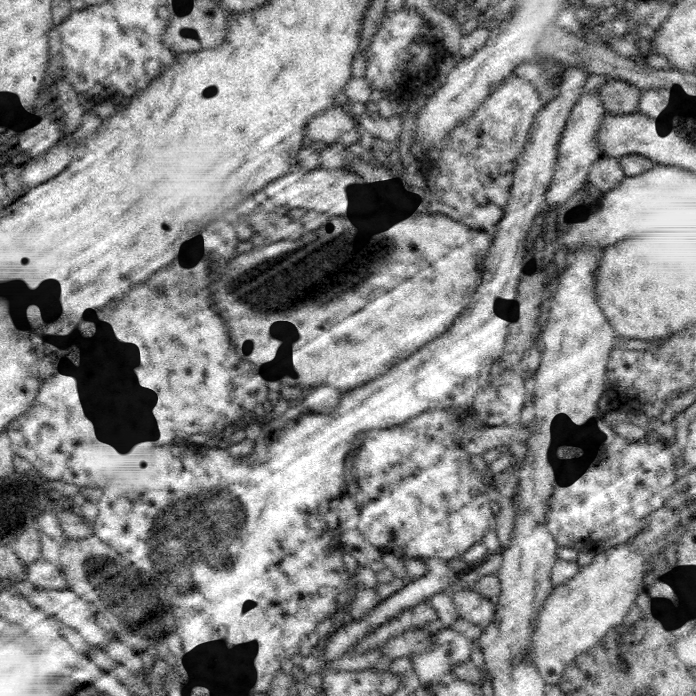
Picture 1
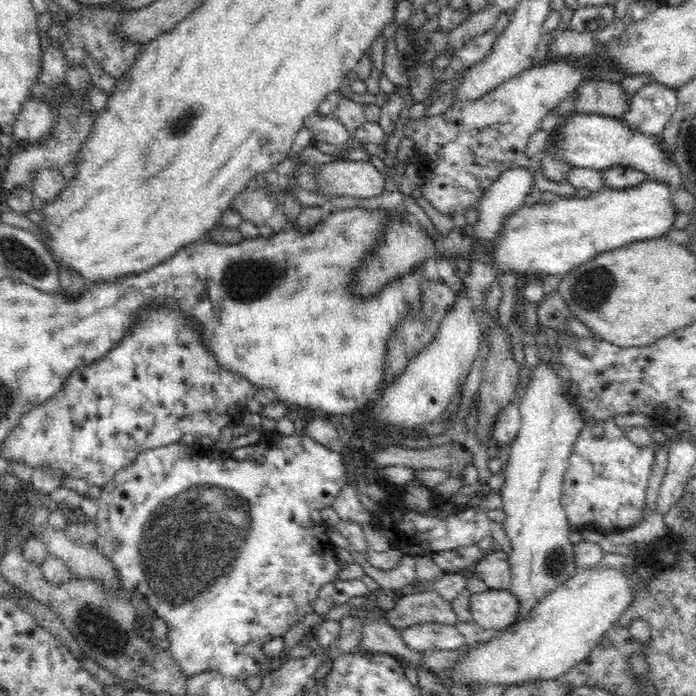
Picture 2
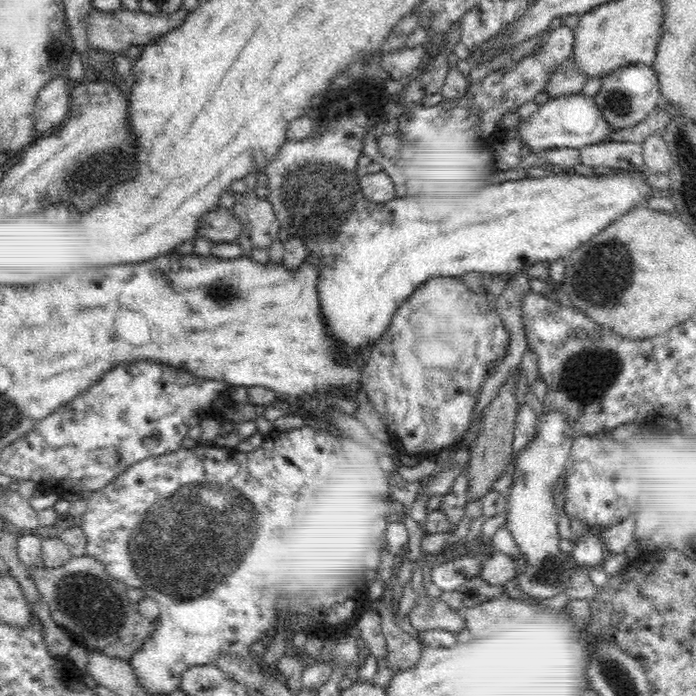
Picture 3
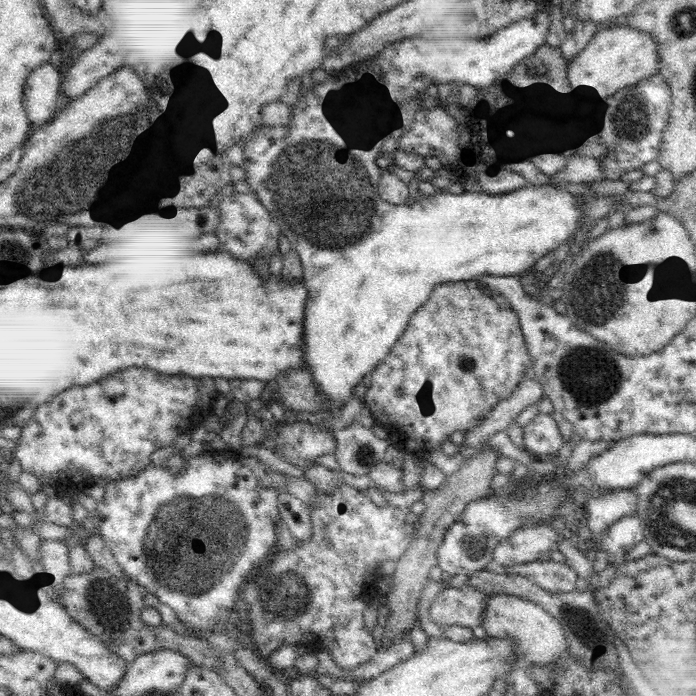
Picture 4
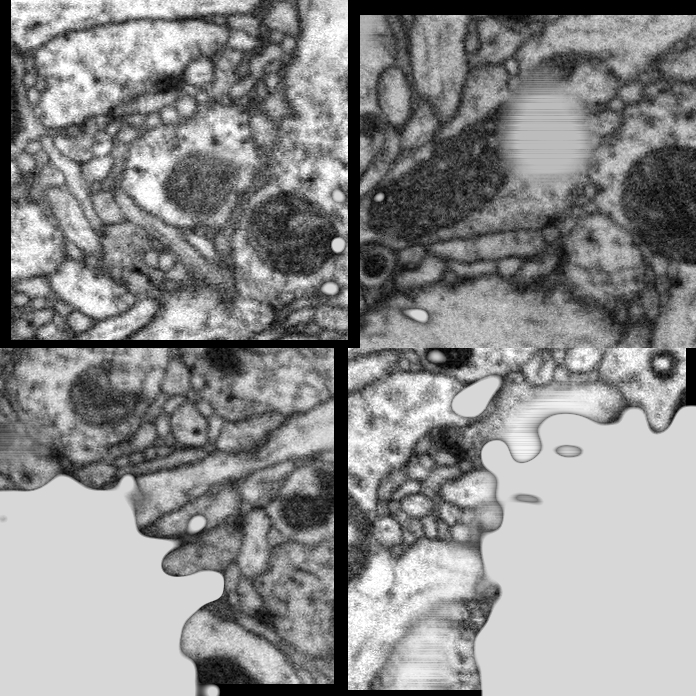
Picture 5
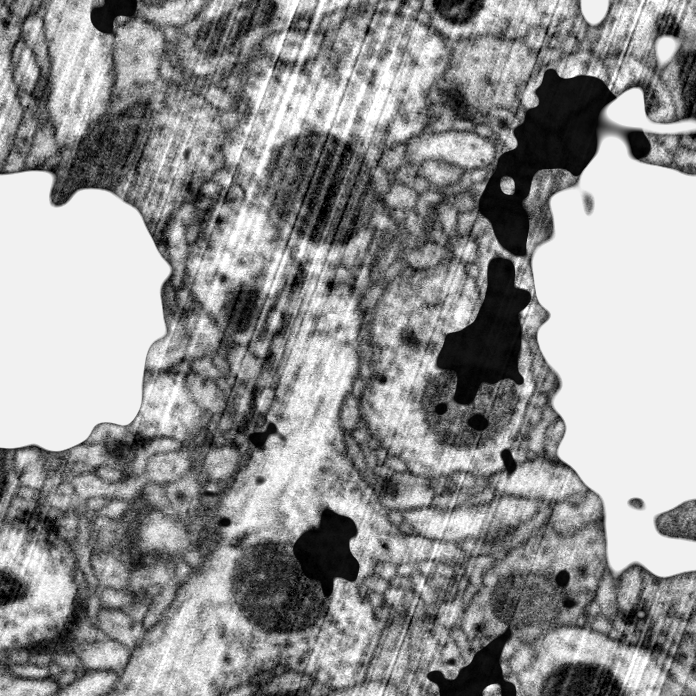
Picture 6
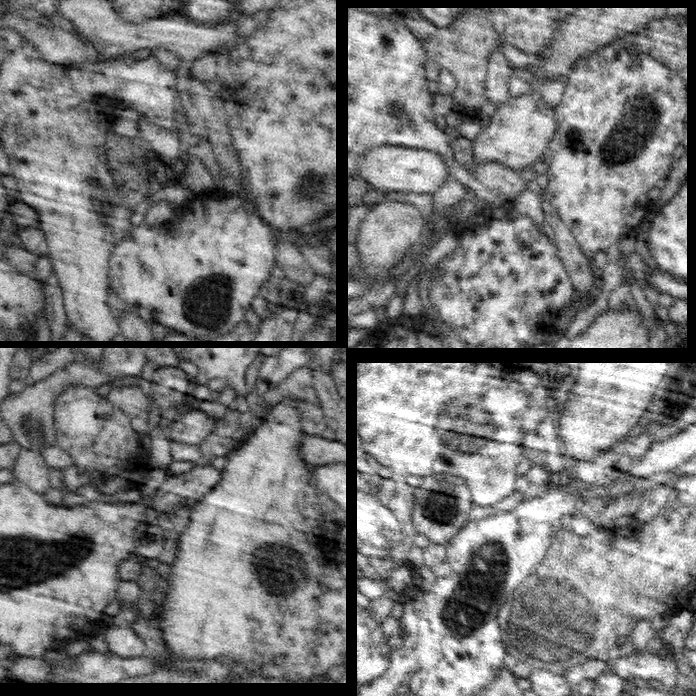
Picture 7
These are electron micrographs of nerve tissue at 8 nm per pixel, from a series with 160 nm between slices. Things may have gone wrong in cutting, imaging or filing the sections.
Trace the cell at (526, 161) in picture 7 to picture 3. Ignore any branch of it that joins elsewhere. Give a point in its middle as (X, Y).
(628, 30)

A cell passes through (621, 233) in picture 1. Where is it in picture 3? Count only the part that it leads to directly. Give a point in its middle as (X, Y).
(368, 260)

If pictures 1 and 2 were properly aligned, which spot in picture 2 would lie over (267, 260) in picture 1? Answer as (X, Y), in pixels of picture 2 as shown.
(276, 251)

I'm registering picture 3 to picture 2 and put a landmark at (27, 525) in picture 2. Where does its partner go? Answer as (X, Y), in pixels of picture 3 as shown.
(12, 524)

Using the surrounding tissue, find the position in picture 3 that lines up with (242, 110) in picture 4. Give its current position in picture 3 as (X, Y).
(240, 113)

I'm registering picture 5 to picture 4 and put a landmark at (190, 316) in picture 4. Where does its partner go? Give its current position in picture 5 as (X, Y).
(550, 330)

